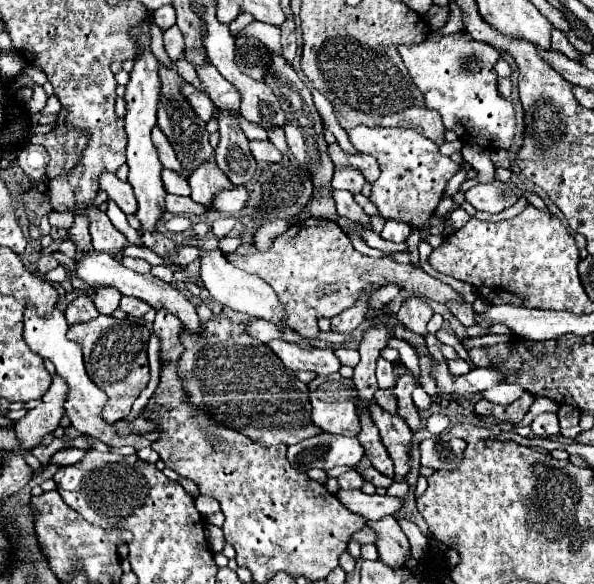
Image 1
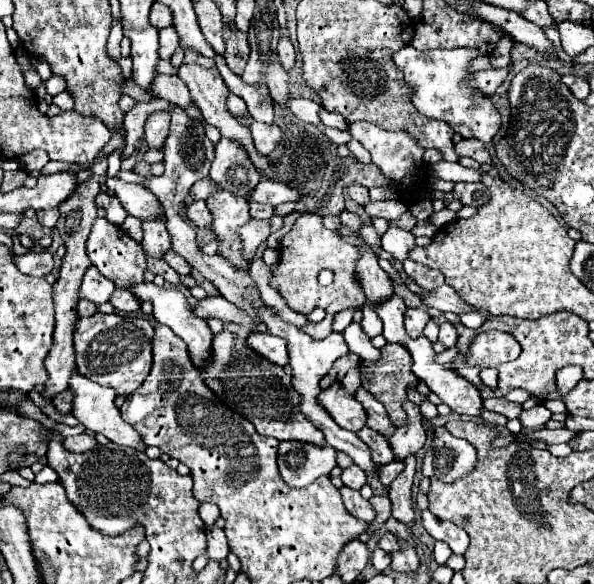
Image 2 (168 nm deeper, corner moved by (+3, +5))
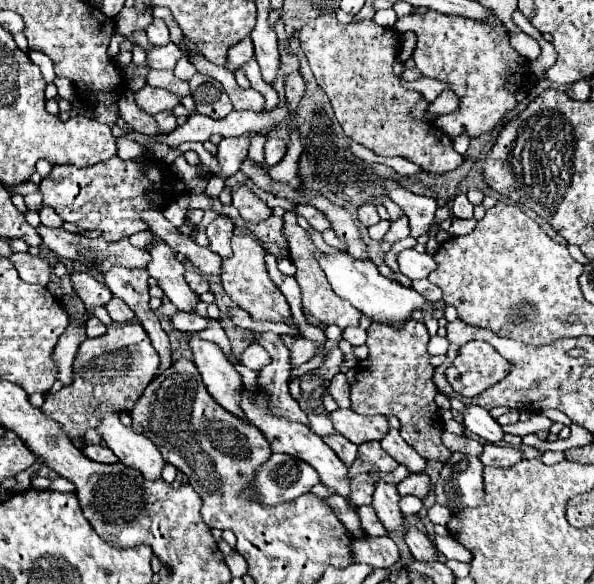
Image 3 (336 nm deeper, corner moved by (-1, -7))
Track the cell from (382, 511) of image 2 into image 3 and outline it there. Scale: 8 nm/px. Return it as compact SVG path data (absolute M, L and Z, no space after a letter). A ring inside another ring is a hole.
M366 536L364 540L352 542L354 562L366 562L374 568L390 568L398 560L398 546L394 540L384 536Z

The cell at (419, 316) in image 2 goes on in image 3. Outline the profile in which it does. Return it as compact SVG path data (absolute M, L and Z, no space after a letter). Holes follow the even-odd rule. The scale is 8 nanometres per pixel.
M408 320L400 330L372 322L367 330L366 346L370 356L360 360L356 366L356 384L352 386L352 410L358 414L388 414L400 420L402 438L426 460L446 462L450 458L450 450L442 444L440 434L444 422L436 416L438 406L432 402L438 394L438 388L432 380L434 366L430 364L428 346L428 330L424 322Z

